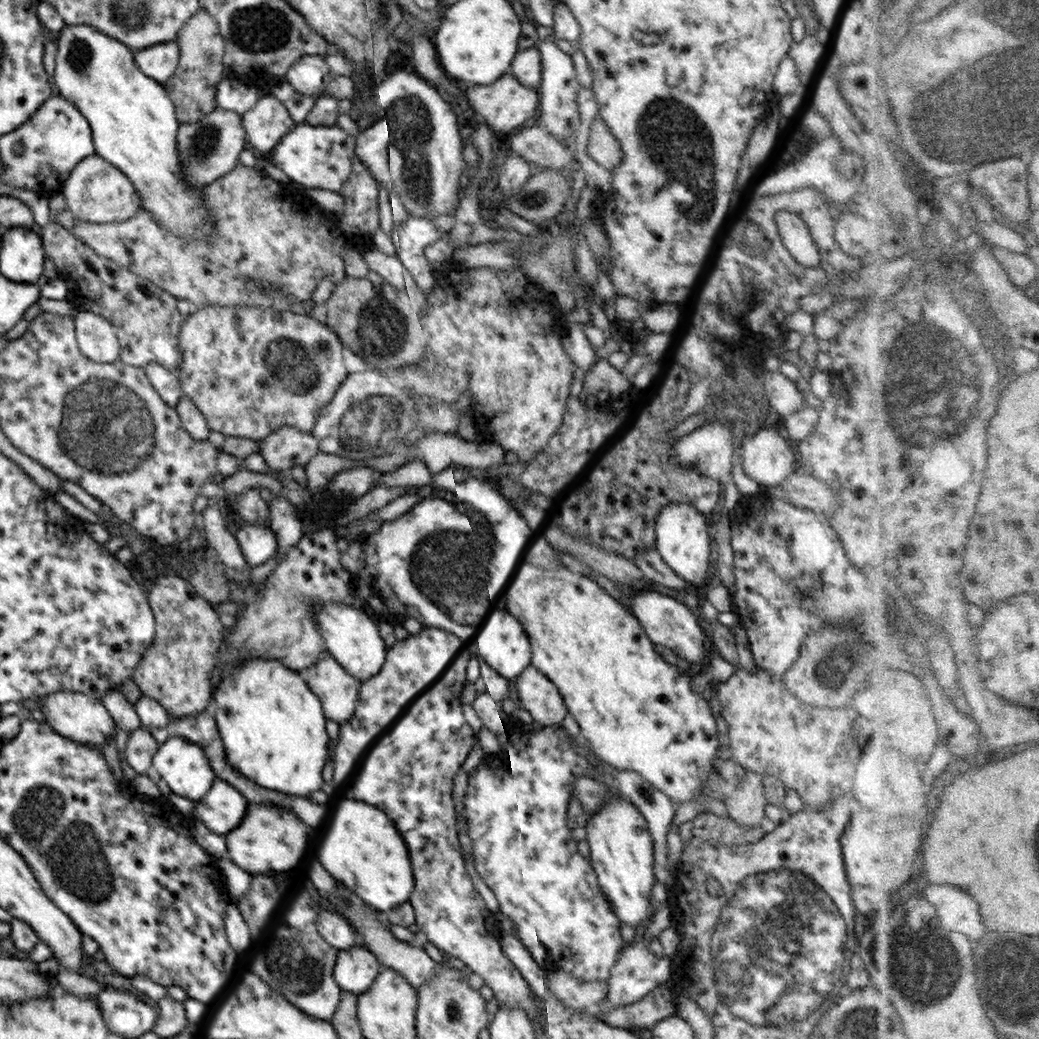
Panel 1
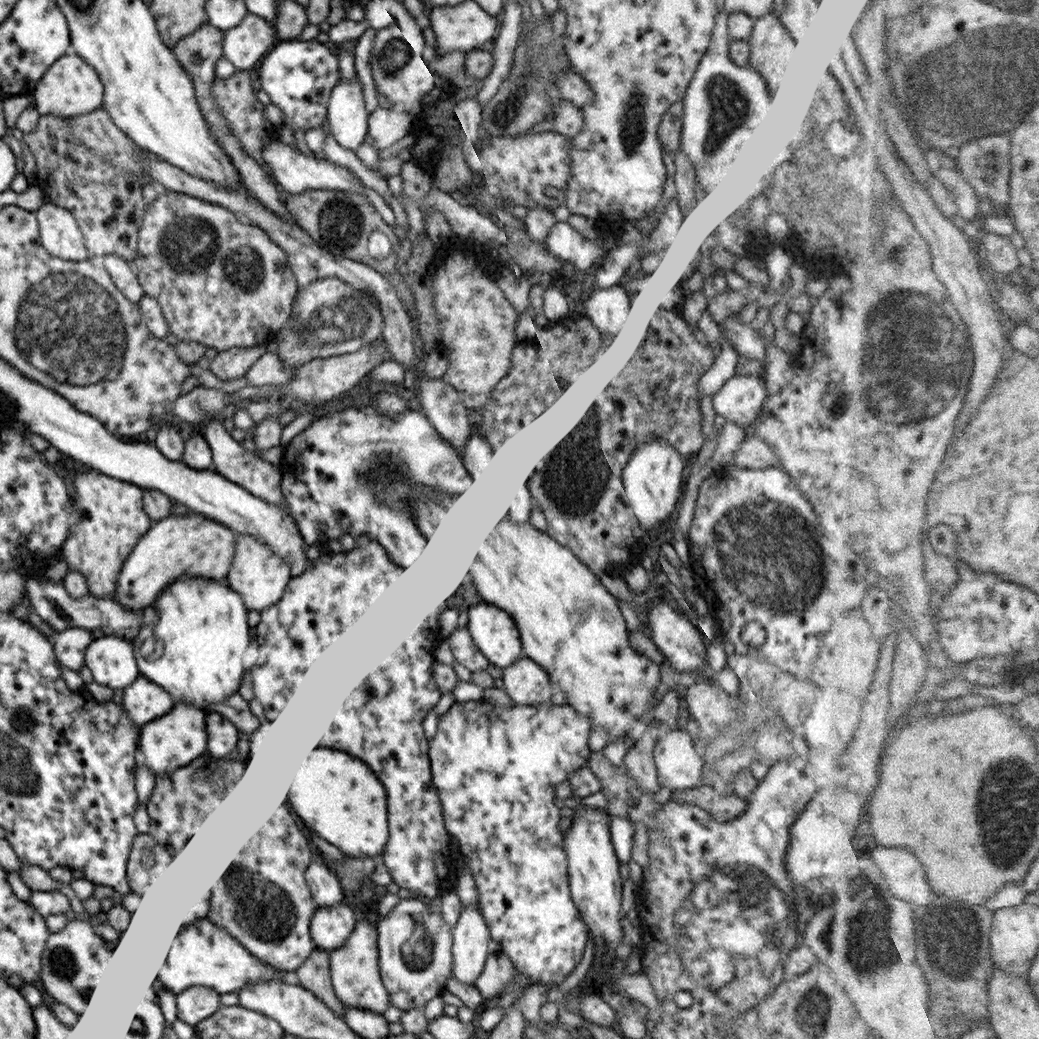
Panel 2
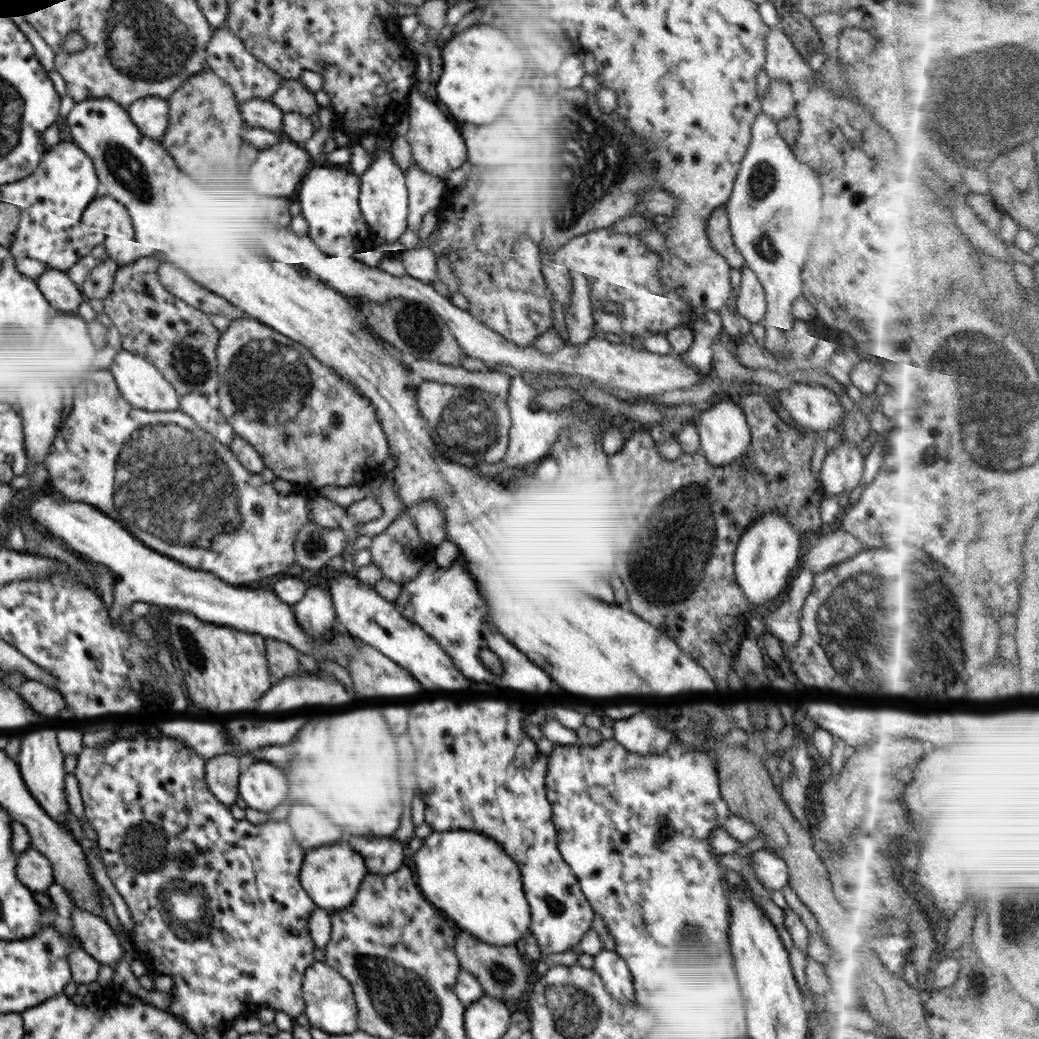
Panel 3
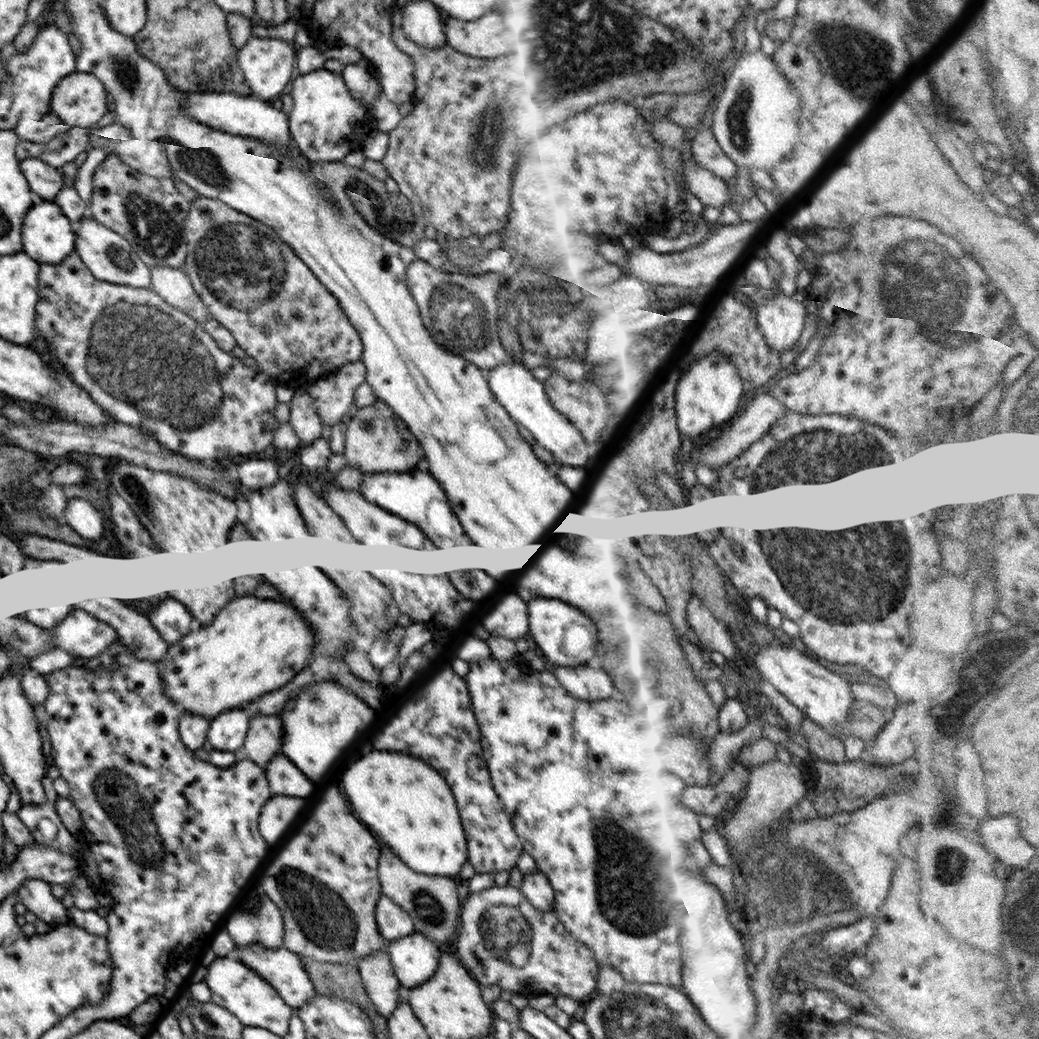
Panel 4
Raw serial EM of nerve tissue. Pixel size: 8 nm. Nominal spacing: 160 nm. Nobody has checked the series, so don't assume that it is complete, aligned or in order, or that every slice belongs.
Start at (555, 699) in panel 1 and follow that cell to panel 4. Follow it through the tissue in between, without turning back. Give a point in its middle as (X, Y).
(587, 684)

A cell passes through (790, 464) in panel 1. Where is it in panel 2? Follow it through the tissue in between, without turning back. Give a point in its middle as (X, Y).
(741, 401)

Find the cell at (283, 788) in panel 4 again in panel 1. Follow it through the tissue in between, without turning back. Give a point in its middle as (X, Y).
(222, 809)

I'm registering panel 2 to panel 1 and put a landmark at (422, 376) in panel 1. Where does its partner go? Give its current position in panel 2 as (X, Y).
(372, 285)

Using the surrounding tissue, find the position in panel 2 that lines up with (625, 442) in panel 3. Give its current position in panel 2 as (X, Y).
(523, 340)

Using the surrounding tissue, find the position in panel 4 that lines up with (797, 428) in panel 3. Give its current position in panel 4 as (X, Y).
(742, 299)

